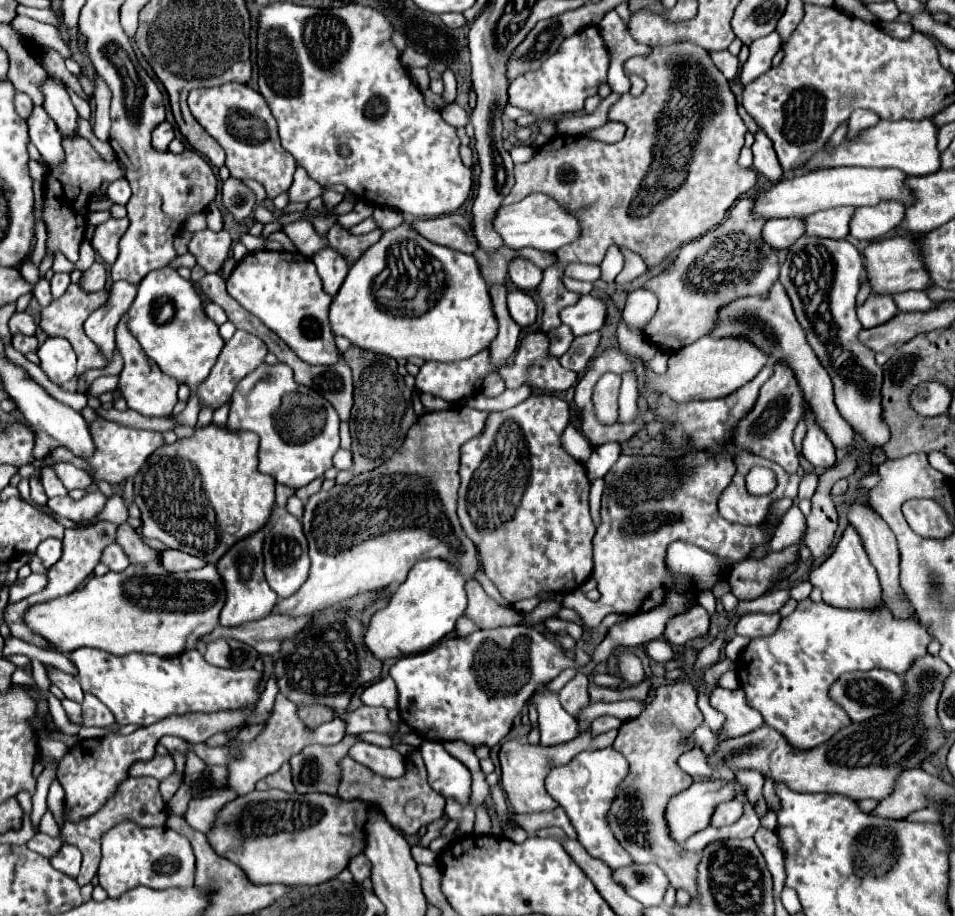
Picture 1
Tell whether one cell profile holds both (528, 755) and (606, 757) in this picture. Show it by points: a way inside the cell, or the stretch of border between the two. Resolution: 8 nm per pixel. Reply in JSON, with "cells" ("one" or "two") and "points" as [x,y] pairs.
{"cells":"two","points":[[551,796],[547,792],[545,780],[553,768],[563,767],[585,750],[612,746]]}

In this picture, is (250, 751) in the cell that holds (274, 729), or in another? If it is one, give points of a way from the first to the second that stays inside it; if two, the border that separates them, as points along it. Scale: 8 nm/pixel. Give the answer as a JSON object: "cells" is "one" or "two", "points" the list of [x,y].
{"cells":"one","points":[[262,740]]}

